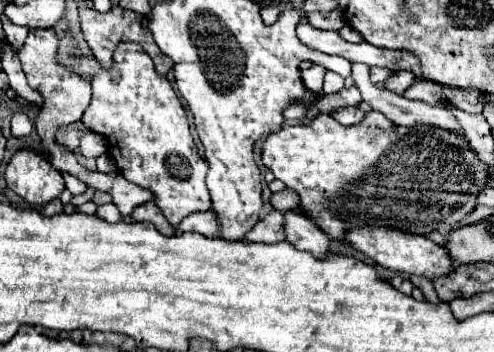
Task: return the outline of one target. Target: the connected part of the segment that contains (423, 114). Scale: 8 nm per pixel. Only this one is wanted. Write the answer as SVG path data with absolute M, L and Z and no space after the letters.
M351 63L351 77L354 81L354 86L360 90L364 102L368 102L374 110L382 112L388 120L392 120L394 124L398 126L414 126L414 124L428 124L428 126L436 126L436 128L444 128L452 134L462 134L462 126L456 122L456 118L452 114L448 114L448 110L444 110L442 106L430 106L426 102L418 102L418 100L408 100L404 96L398 96L394 92L388 92L388 90L378 90L369 78L369 66L363 63Z

